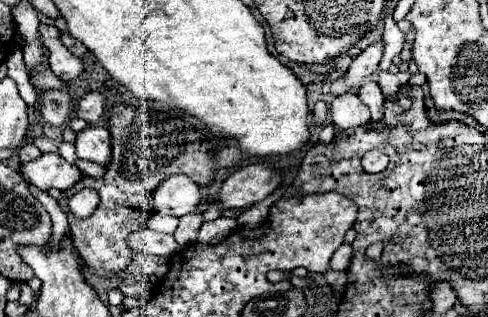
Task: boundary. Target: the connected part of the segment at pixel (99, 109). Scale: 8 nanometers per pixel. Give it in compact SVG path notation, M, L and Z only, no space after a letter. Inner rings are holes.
M89 92L77 102L77 106L75 106L77 116L87 120L89 124L97 124L101 120L101 116L105 114L105 102L107 102L107 98L101 92Z

